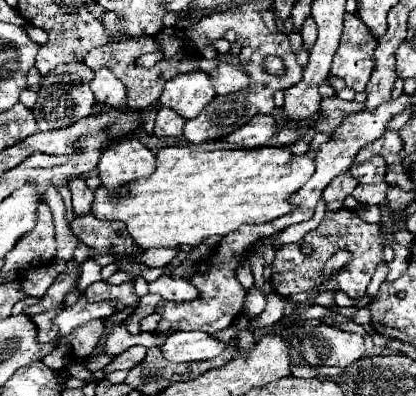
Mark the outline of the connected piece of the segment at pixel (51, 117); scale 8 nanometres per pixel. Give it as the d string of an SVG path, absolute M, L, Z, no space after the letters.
M66 63L56 67L50 75L42 79L42 87L38 91L38 101L32 107L32 113L36 117L36 123L40 131L50 131L50 129L64 129L72 125L74 121L94 113L94 95L90 89L90 81L94 77L94 71L88 69L84 63Z

